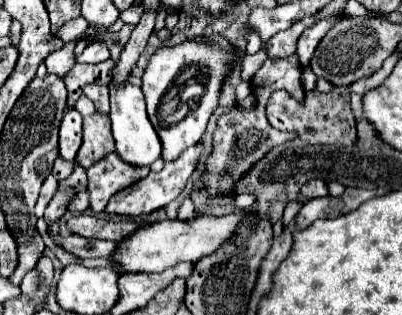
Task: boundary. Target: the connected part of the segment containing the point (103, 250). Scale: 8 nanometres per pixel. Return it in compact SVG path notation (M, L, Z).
M70 234L66 240L64 238L56 238L58 244L62 244L70 254L76 254L78 258L98 258L98 256L110 256L118 242L108 242L108 240L88 240L76 234Z

